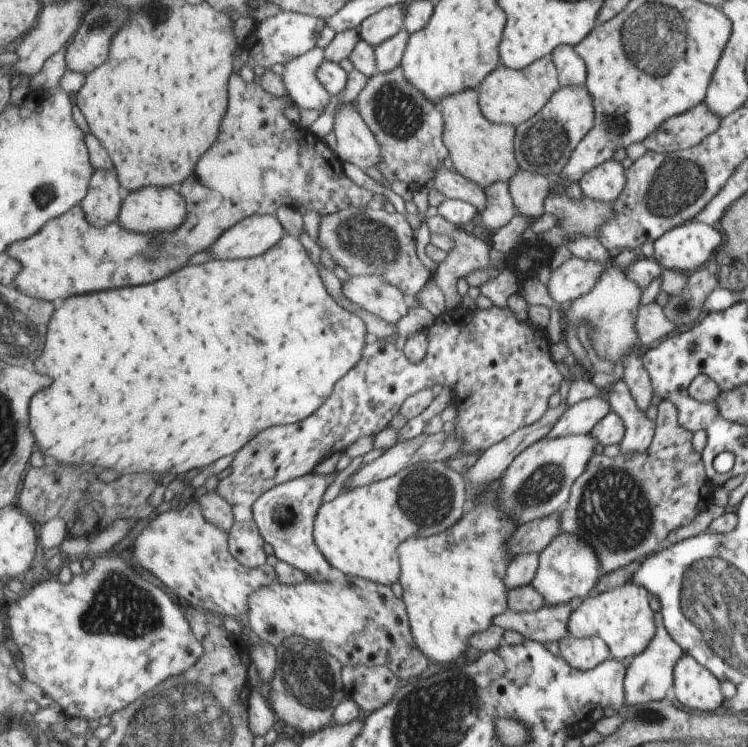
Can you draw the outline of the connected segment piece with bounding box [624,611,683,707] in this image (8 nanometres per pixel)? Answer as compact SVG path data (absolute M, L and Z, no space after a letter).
M660 611L656 613L654 623L657 626L657 631L653 637L654 642L650 642L650 646L646 646L646 650L630 662L631 666L625 674L625 707L661 701L666 692L673 687L673 669L683 656L683 651L663 626L663 617Z

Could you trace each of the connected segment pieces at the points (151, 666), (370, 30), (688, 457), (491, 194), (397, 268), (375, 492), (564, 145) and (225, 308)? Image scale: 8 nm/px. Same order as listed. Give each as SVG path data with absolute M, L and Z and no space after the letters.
M111 552L106 556L97 556L94 559L94 568L90 572L78 574L72 578L69 583L62 583L58 578L41 579L39 577L37 584L24 597L12 602L10 606L6 604L6 617L12 630L12 636L19 646L24 663L24 678L32 681L37 687L41 688L48 695L52 696L57 703L62 706L68 719L70 717L87 718L88 720L100 720L104 716L112 717L118 711L128 708L136 701L140 701L152 690L157 689L163 682L169 681L174 676L180 676L201 661L204 654L204 644L196 636L188 616L186 616L186 608L182 608L180 602L176 603L172 596L162 588L162 584L156 582L148 582L142 574L138 574L124 558L126 556L118 556L118 553Z
M387 6L365 18L361 24L360 39L376 48L396 36L404 28L404 10L401 6Z
M669 400L658 404L655 433L644 453L619 453L614 458L594 453L585 473L577 480L574 482L574 498L569 498L570 502L559 514L559 530L580 538L592 547L602 573L624 569L635 561L662 551L670 534L678 534L683 526L702 518L702 512L712 504L714 493L706 475L706 466L702 463L702 450L694 446L694 433L681 426L678 408Z
M494 182L486 189L486 210L479 212L482 224L486 230L496 232L502 226L506 226L518 212L513 204L513 196L510 194L509 182Z
M382 206L366 208L346 208L342 212L322 217L318 226L318 245L331 253L335 264L344 268L349 274L380 274L382 278L398 286L404 295L410 294L414 299L429 280L434 278L422 258L418 256L418 229L410 226L407 214L391 214Z
M444 461L420 462L404 468L388 478L374 484L358 486L341 492L334 500L322 503L313 524L313 537L328 564L348 576L355 576L391 586L399 580L400 564L398 546L414 536L434 536L452 528L464 514L466 505L466 484L456 470Z
M585 86L562 87L557 92L554 98L550 98L550 106L546 106L546 110L541 110L530 121L526 120L516 127L518 166L521 170L539 173L550 179L558 178L564 172L577 146L596 124L593 99Z
M288 235L262 256L213 260L208 264L202 263L202 266L183 267L180 272L152 284L68 298L68 302L54 314L45 350L33 366L38 372L56 380L50 390L38 393L31 405L32 430L45 456L54 456L66 466L85 466L96 470L108 468L118 470L122 475L190 474L194 468L206 468L220 458L237 454L266 428L304 421L328 400L336 382L358 364L365 350L366 326L362 318L346 312L330 298L318 268L308 258L300 237Z

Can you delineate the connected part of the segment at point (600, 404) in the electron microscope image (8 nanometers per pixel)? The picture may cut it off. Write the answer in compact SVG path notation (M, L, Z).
M592 397L565 410L545 438L558 439L573 435L590 434L593 427L611 412L609 402Z

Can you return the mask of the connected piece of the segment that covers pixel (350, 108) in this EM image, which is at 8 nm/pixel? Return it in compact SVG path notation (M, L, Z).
M355 103L340 104L334 120L333 131L338 142L334 154L338 154L340 162L350 162L363 171L381 162L381 145Z

